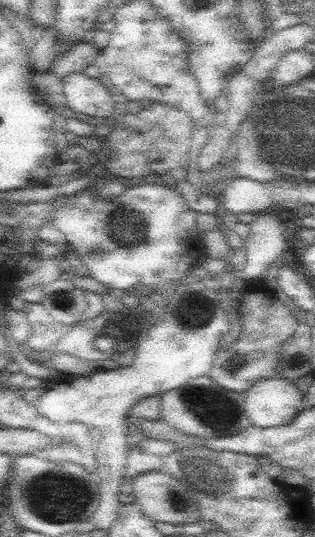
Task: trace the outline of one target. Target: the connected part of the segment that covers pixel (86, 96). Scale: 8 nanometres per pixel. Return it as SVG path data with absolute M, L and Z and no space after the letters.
M82 70L66 74L62 78L62 94L66 106L76 114L88 114L94 118L112 118L114 96L98 82L98 78L88 78Z

